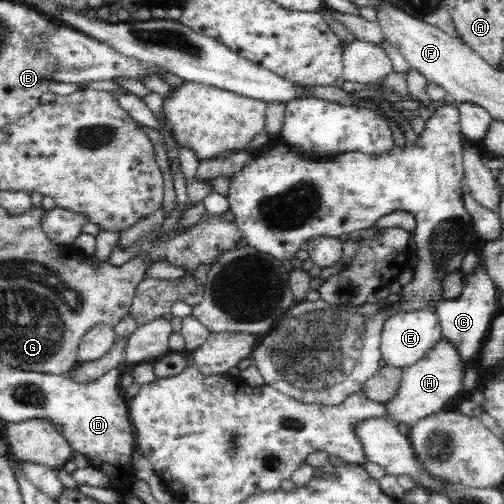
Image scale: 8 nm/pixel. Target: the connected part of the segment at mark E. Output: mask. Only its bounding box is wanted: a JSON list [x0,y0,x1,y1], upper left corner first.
[382,310,441,369]

